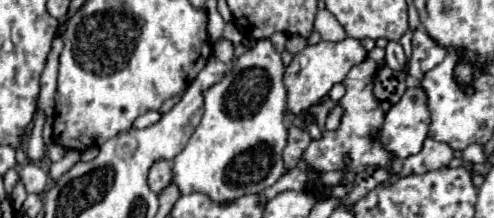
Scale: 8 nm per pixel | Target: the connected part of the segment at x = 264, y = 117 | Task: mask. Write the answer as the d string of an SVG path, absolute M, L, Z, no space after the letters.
M258 40L254 48L236 58L230 72L226 72L218 84L202 92L202 122L186 148L172 162L174 184L180 188L180 194L196 190L208 194L216 202L234 200L270 188L284 174L282 150L288 138L284 126L284 70L286 66L272 48L272 42Z

